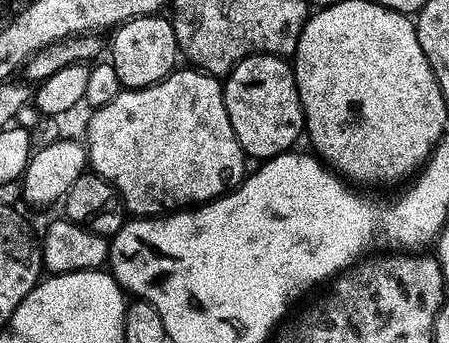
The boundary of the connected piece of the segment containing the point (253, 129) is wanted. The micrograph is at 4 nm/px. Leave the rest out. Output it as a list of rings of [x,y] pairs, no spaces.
[[[247,57],[231,70],[225,81],[223,91],[225,107],[229,111],[229,119],[233,123],[233,131],[241,143],[248,158],[259,157],[260,162],[270,161],[283,153],[292,152],[295,145],[305,133],[305,118],[303,104],[299,98],[299,88],[295,82],[294,68],[281,57]]]

